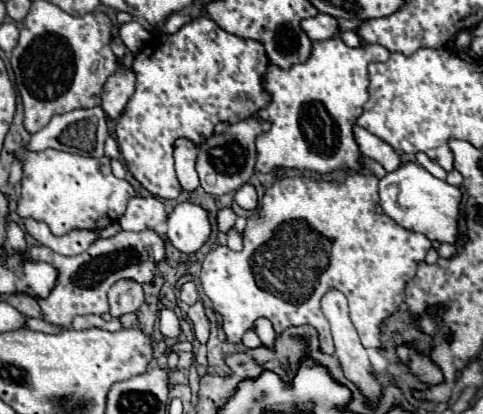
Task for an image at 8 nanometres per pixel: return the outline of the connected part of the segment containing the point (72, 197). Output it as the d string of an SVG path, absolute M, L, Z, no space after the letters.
M22 147L14 151L14 157L22 163L22 195L16 207L16 213L32 217L50 227L54 235L66 235L72 229L90 229L100 231L106 225L118 221L126 211L126 203L134 197L134 189L126 179L118 179L110 171L110 159L100 157L82 157L66 151L44 149L30 151Z

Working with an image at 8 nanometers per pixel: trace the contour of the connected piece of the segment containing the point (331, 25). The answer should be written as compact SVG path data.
M318 13L316 17L310 17L306 21L302 21L302 31L314 39L314 41L320 41L320 39L330 39L338 33L338 21L330 15L324 15L324 13Z

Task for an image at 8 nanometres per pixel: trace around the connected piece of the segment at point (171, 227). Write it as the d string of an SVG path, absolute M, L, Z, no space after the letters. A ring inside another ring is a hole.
M176 203L168 215L168 241L184 253L194 253L210 237L208 213L194 203Z

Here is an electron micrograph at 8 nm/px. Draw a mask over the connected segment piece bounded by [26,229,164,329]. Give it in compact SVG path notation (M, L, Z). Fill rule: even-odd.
M120 231L118 235L110 239L100 239L94 241L82 255L74 257L64 257L54 253L52 249L44 245L32 245L26 251L26 257L32 261L46 261L58 269L58 281L54 289L50 291L50 297L40 299L36 297L40 309L42 309L42 319L58 325L62 329L70 329L70 323L76 315L102 315L108 311L108 289L118 281L118 279L134 279L138 283L150 283L156 271L156 263L164 259L164 243L158 237L156 231L140 231L140 233L130 233L130 231Z

